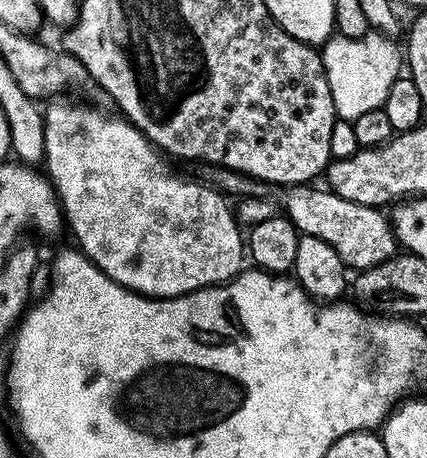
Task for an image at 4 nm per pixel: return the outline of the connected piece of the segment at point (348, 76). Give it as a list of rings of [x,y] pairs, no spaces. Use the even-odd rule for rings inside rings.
[[[370,30],[362,38],[346,38],[333,34],[322,45],[324,73],[330,82],[337,117],[349,122],[370,114],[370,110],[383,108],[390,86],[402,75],[402,48],[393,37]]]

